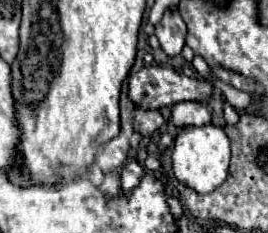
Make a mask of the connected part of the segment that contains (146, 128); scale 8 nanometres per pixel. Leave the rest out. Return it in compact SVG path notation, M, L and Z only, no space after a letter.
M136 109L134 111L134 131L138 133L140 127L140 135L142 137L150 137L154 131L158 131L164 125L164 117L160 115L158 109Z

